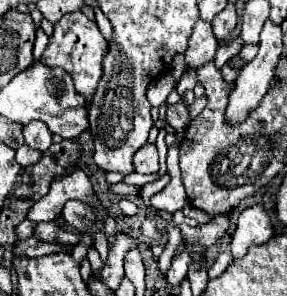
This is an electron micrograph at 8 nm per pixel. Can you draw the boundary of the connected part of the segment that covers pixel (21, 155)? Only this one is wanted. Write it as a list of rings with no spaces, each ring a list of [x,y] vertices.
[[[21,145],[21,147],[17,149],[17,163],[23,165],[23,167],[33,165],[33,163],[39,161],[39,159],[41,159],[41,153],[39,153],[37,149],[31,149],[29,145]]]

